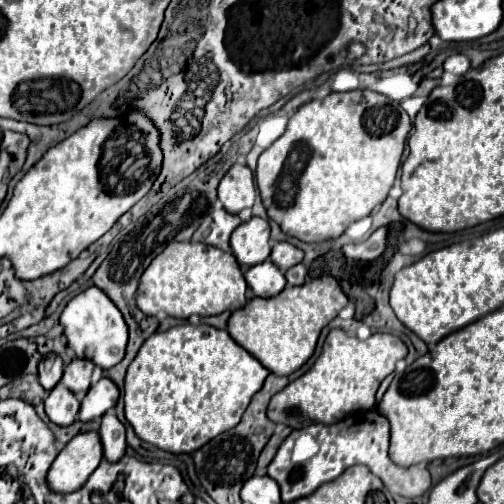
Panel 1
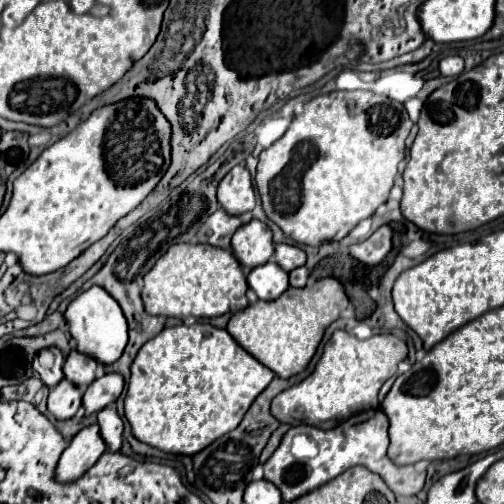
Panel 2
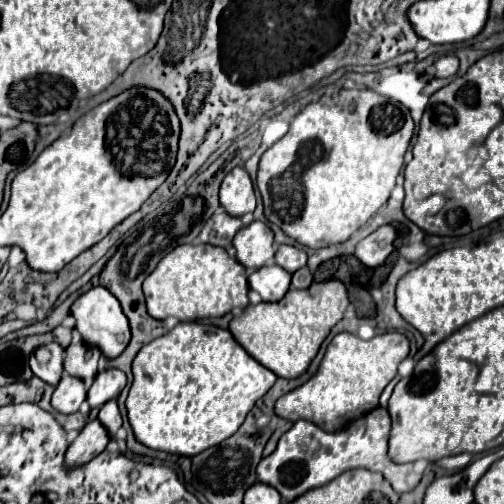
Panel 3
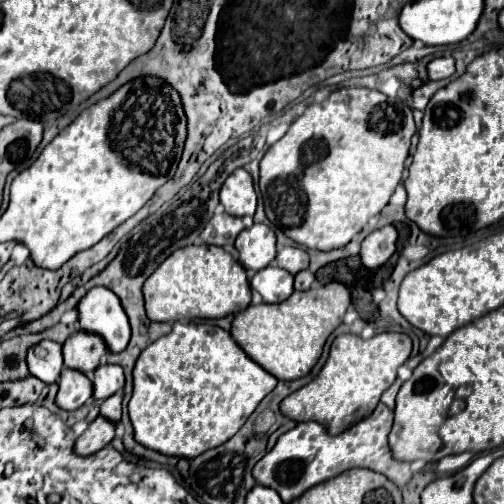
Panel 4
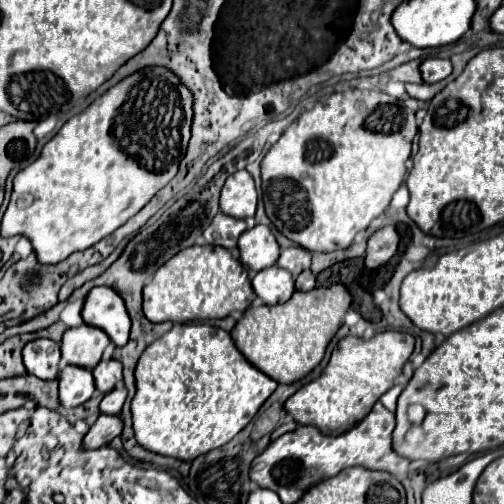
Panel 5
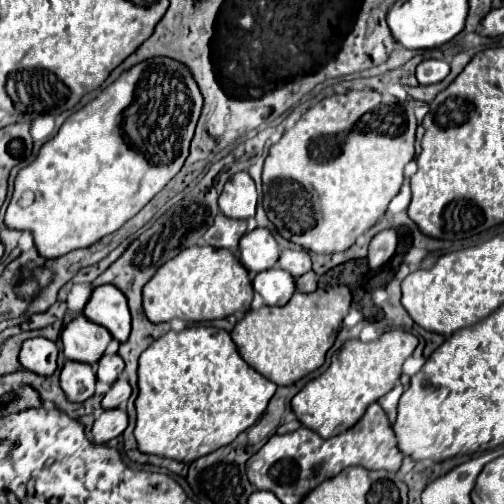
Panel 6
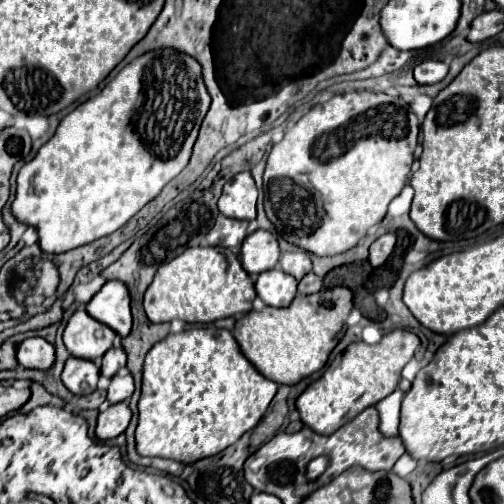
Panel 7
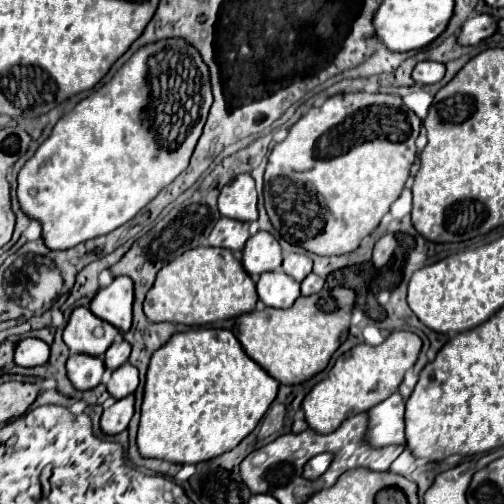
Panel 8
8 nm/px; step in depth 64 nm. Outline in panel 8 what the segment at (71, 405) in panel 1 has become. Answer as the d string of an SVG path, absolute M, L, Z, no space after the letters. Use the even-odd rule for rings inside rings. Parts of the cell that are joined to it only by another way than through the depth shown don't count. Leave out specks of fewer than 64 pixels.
M72 354L66 362L68 380L76 390L92 390L100 384L104 374L104 360L96 356L76 356Z

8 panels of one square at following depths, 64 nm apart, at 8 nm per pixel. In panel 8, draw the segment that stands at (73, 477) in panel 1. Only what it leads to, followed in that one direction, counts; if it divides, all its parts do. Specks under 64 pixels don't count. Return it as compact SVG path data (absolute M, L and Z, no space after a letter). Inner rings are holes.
M126 396L124 400L116 400L110 408L102 412L100 428L104 434L114 436L128 428L128 422L134 414L134 396Z

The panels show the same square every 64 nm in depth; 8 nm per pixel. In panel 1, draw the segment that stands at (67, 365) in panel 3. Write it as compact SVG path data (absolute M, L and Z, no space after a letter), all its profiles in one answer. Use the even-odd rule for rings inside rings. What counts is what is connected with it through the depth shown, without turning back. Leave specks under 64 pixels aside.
M72 360L64 368L64 376L60 382L76 396L84 396L92 384L90 382L92 370L94 370L94 364L88 364L88 360Z

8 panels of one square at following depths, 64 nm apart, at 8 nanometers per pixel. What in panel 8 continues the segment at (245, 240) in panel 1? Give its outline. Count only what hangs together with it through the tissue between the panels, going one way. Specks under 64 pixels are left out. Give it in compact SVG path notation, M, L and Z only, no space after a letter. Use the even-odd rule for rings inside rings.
M256 232L248 238L248 244L242 250L242 264L252 278L258 278L264 272L278 270L282 264L282 252L278 240L270 232Z

